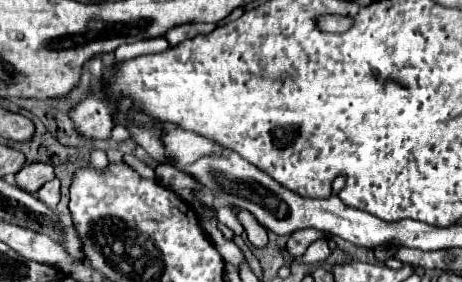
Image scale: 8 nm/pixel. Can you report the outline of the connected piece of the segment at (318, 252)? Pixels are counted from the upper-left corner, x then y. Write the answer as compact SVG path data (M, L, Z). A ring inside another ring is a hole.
M318 239L318 241L314 241L310 247L308 247L308 251L304 253L304 255L300 257L292 257L286 248L282 251L284 258L290 264L294 263L320 263L320 261L324 261L326 257L329 257L331 254L328 241L326 239Z

